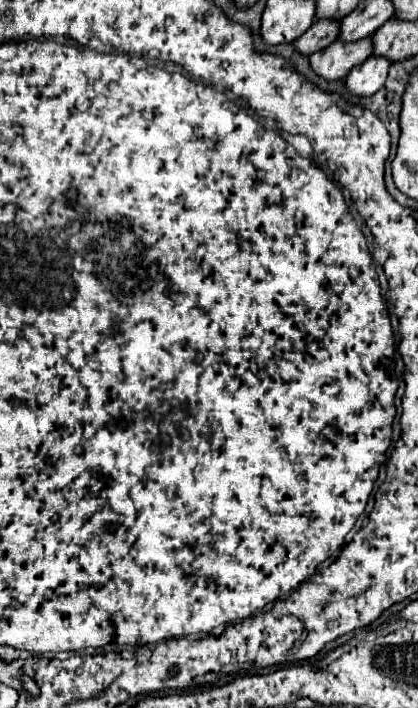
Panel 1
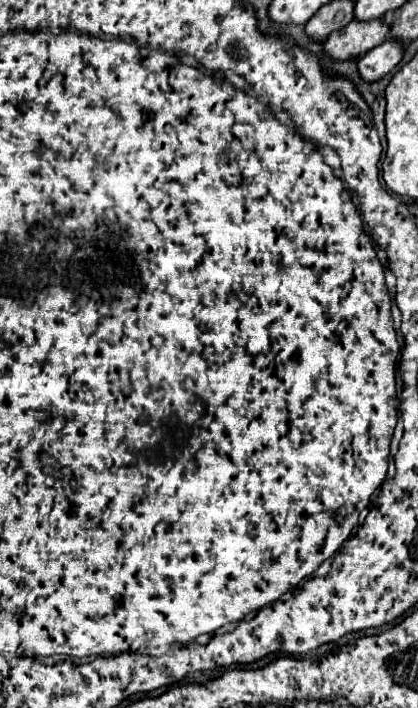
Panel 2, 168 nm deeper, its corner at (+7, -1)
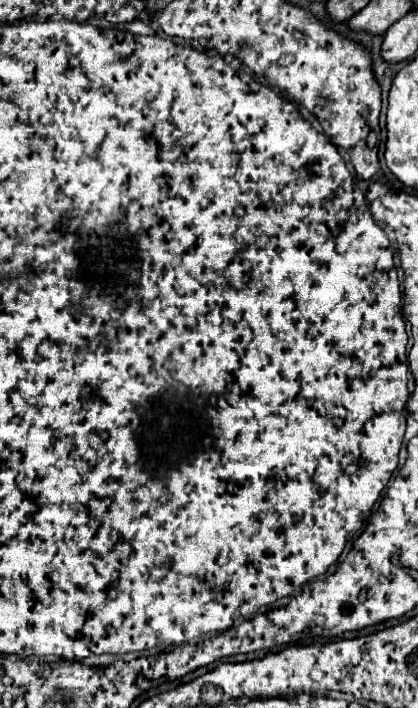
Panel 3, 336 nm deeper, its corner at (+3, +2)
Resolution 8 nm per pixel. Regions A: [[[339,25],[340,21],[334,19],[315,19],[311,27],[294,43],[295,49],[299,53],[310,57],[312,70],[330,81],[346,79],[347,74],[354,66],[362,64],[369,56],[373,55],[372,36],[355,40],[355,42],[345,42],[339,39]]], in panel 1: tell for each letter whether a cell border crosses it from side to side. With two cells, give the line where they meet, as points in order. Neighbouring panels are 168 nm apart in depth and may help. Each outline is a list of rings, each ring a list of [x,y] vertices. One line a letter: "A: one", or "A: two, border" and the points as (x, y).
A: two, border (338, 37), (323, 47), (309, 56)

